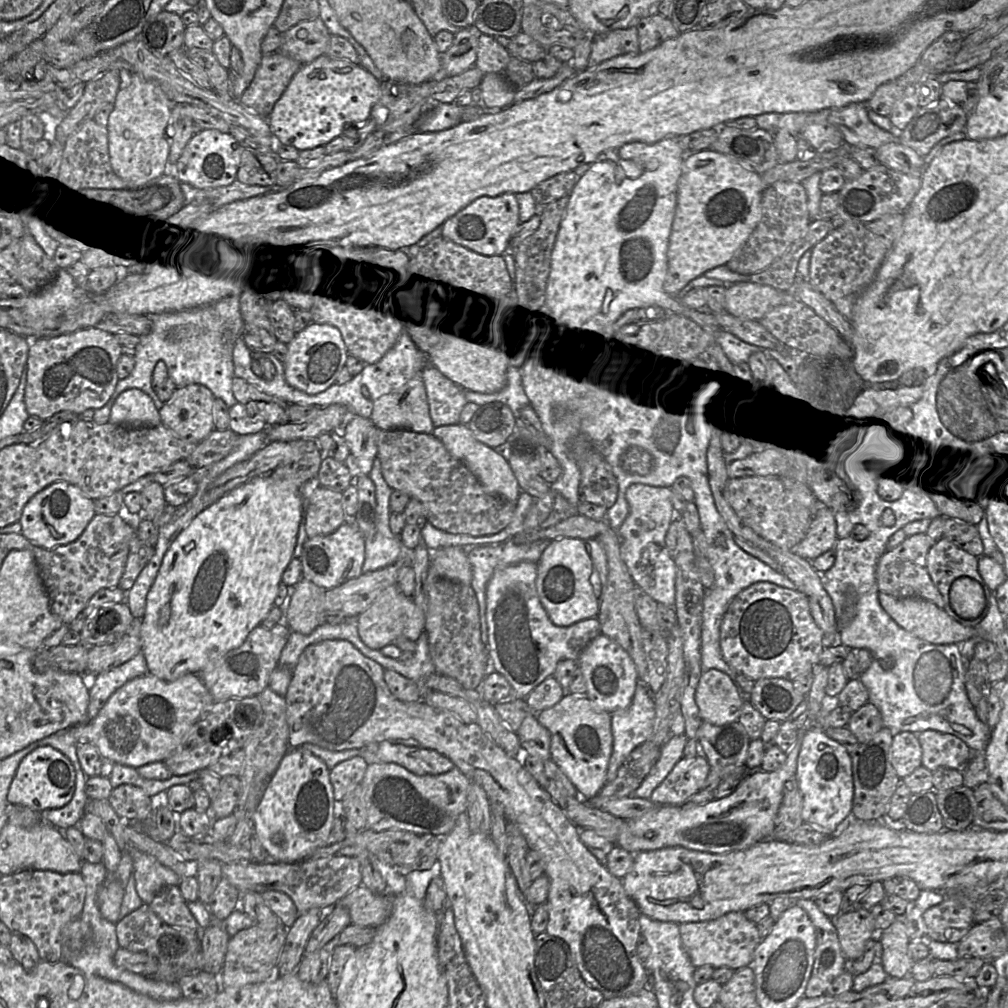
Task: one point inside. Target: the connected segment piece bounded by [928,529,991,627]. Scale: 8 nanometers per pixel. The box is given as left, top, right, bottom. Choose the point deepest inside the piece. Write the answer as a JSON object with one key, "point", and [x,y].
{"point":[947,559]}

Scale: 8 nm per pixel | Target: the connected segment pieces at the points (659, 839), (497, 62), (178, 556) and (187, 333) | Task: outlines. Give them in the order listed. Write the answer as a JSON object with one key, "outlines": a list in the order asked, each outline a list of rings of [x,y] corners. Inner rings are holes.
{"outlines":[[[[809,729],[798,730],[796,742],[779,770],[771,773],[763,770],[750,771],[729,796],[699,806],[657,806],[639,818],[626,820],[624,830],[615,843],[591,829],[579,829],[580,839],[588,848],[610,849],[618,846],[634,855],[676,846],[699,852],[725,854],[746,850],[763,840],[771,840],[785,782],[796,778],[803,736]]],[[[481,34],[474,66],[487,73],[502,73],[510,61],[508,50],[492,36]]],[[[258,476],[225,494],[199,513],[192,522],[173,541],[147,594],[145,613],[141,623],[141,653],[145,656],[148,673],[165,681],[174,681],[184,674],[198,674],[209,664],[228,651],[243,644],[248,634],[266,618],[278,594],[282,576],[294,557],[294,549],[302,517],[301,488],[290,480],[268,476]],[[162,609],[169,610],[169,619],[161,623]]],[[[241,288],[228,291],[227,295],[210,306],[147,316],[152,320],[152,330],[142,335],[136,345],[134,369],[128,377],[119,379],[109,401],[103,407],[94,410],[93,420],[97,424],[109,422],[115,400],[122,392],[131,388],[141,389],[152,398],[158,410],[162,408],[164,403],[152,384],[152,374],[158,361],[166,364],[168,377],[172,378],[177,387],[202,384],[208,387],[216,398],[224,400],[230,408],[237,402],[232,389],[234,376],[232,353],[237,337],[243,336],[255,354],[265,355],[270,352],[268,350],[270,347],[263,347],[245,333],[245,323],[241,316]]]]}

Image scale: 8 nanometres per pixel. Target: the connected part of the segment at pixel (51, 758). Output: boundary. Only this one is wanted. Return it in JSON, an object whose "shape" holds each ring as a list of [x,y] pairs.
{"shape":[[[40,746],[21,761],[10,785],[7,801],[12,805],[29,807],[35,811],[61,808],[75,793],[76,772],[69,758],[52,746]]]}

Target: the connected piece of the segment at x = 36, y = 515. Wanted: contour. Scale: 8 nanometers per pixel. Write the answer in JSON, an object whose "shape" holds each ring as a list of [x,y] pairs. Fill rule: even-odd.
{"shape":[[[56,481],[32,496],[19,519],[21,533],[31,543],[44,549],[69,544],[83,533],[96,515],[94,500],[67,481]]]}

